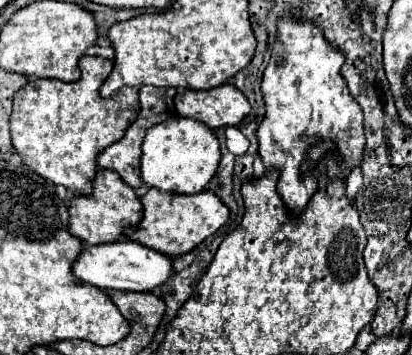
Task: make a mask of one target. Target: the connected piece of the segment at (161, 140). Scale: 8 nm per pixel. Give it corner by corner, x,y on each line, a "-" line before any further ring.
171,118
153,126
145,134
141,180
149,188
157,188
167,194
197,194
205,190
205,186
213,178
219,160
219,142
215,134
207,126
203,126
203,122
195,122
193,118

